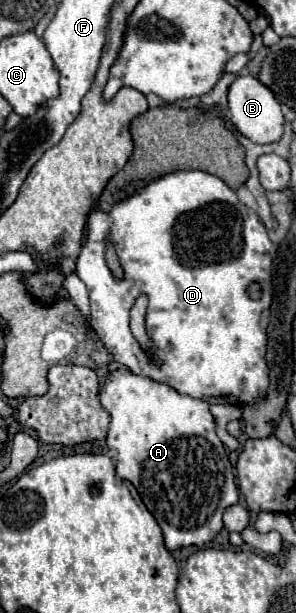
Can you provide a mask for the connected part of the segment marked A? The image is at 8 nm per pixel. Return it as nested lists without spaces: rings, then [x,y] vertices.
[[[116,369],[106,377],[100,403],[112,415],[106,443],[114,449],[116,473],[138,489],[162,527],[166,549],[208,545],[224,527],[224,511],[240,499],[234,465],[216,435],[210,403],[180,395],[168,383],[126,369]]]

